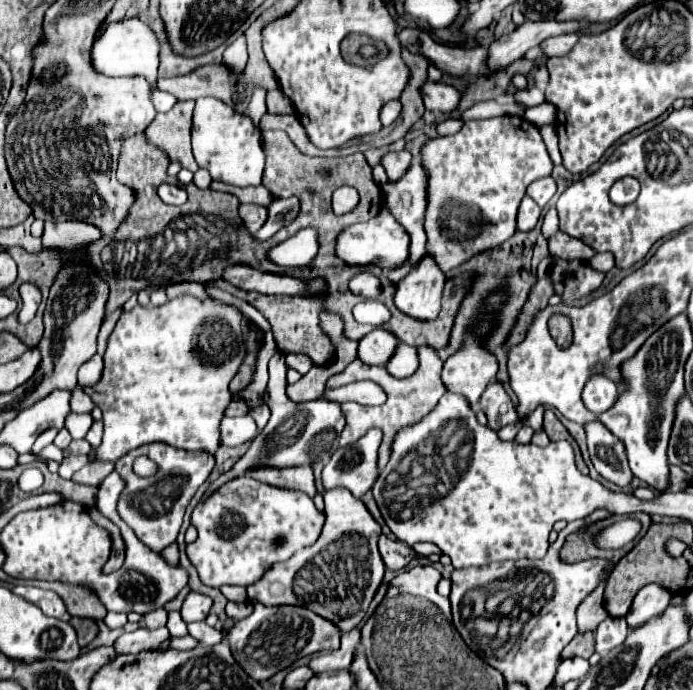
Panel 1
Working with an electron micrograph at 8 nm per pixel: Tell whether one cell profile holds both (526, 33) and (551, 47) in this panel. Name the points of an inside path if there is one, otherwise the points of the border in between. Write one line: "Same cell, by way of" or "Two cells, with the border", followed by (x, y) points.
Two cells, with the border (540, 46), (540, 43), (543, 43), (546, 39), (549, 39), (550, 37), (561, 35), (562, 33), (576, 32)

